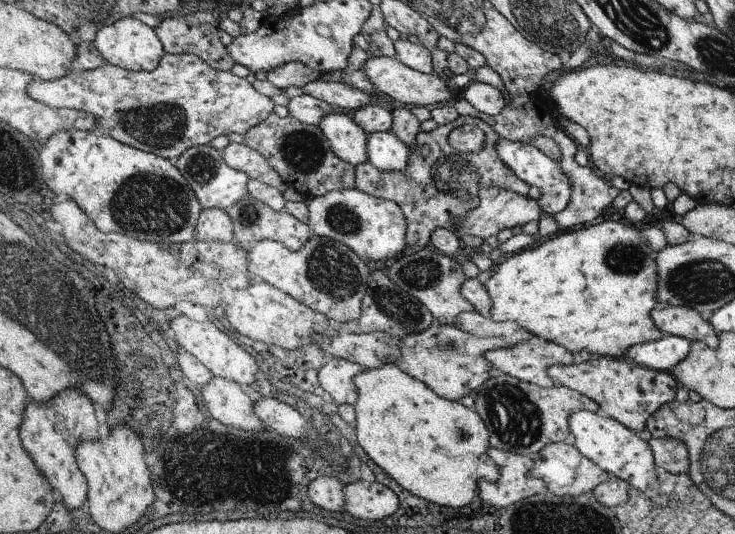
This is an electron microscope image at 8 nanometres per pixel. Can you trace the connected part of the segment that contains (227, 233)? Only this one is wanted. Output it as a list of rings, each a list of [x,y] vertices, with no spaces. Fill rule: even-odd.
[[[202,209],[200,220],[197,221],[195,239],[199,241],[231,241],[233,238],[233,222],[230,215],[224,209]]]

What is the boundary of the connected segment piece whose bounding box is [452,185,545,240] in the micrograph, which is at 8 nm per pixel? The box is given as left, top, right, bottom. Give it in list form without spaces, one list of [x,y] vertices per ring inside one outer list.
[[[487,186],[482,188],[482,192],[479,195],[479,205],[469,211],[452,230],[457,229],[462,234],[473,234],[486,240],[489,236],[497,235],[504,228],[513,229],[515,226],[522,227],[524,224],[532,222],[532,220],[544,217],[545,215],[541,211],[537,200],[499,186]]]

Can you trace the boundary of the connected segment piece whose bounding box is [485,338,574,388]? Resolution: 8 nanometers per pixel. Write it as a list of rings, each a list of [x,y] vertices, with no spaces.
[[[536,338],[513,346],[504,345],[486,353],[485,357],[494,368],[507,375],[550,388],[556,384],[549,375],[549,368],[554,365],[574,364],[572,355],[566,347]]]

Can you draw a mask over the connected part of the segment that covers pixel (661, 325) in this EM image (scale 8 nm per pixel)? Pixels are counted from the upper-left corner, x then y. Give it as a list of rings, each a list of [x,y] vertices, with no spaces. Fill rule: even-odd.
[[[658,305],[651,310],[651,318],[664,336],[676,335],[702,341],[715,333],[713,326],[699,312],[687,306]]]

